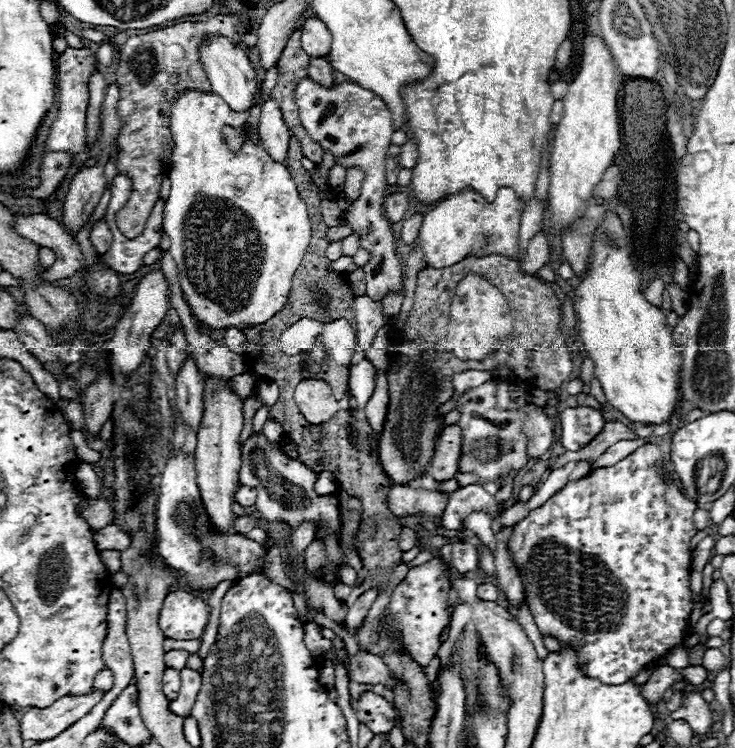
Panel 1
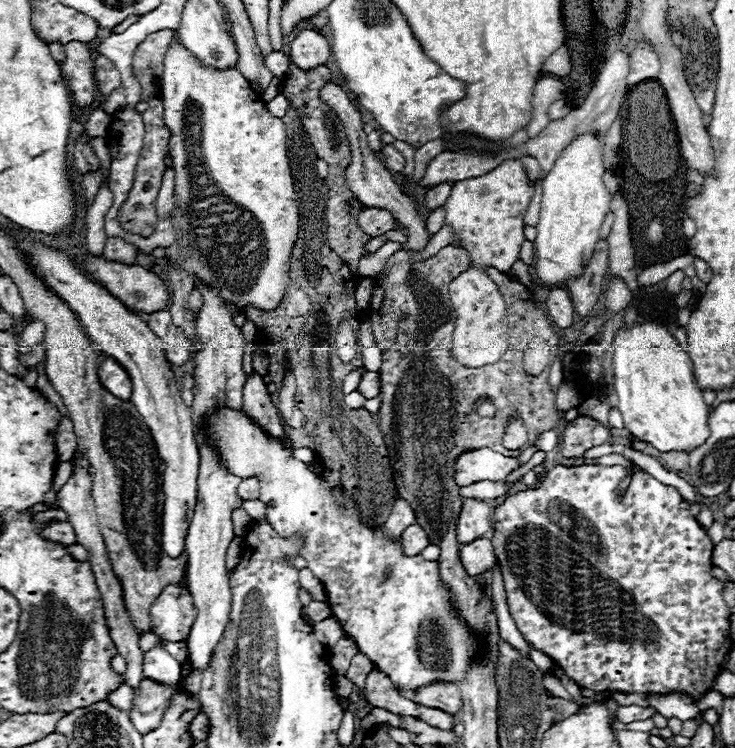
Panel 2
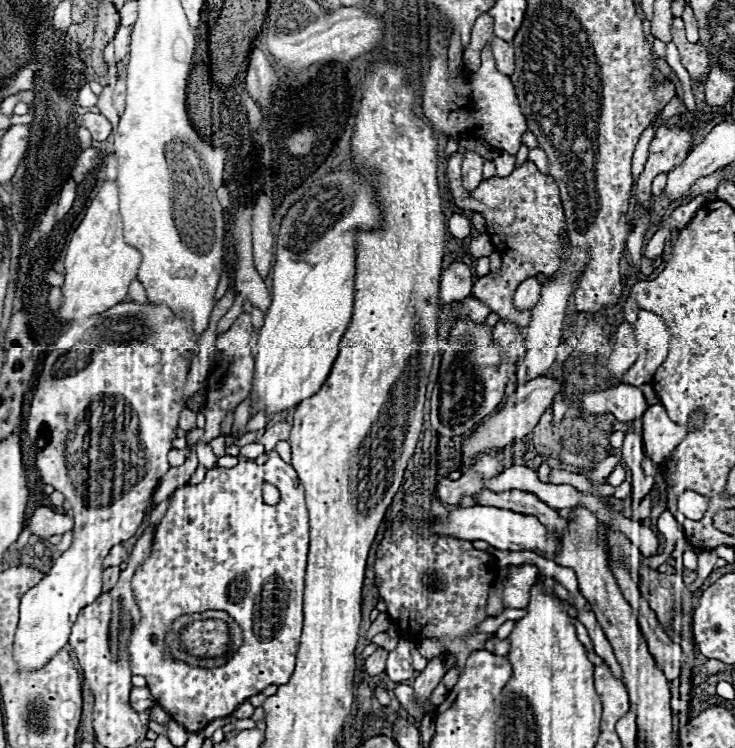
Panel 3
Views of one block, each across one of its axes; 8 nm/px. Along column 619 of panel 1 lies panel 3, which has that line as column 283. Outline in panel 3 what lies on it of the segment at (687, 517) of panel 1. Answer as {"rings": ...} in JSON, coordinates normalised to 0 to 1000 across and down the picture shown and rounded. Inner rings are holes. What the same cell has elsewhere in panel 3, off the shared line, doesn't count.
{"rings":[[[376,604],[356,623],[346,618],[327,618],[318,626],[286,626],[280,639],[267,650],[248,650],[218,695],[204,746],[188,759],[180,773],[185,805],[193,816],[193,829],[182,837],[177,850],[177,893],[182,901],[196,904],[212,939],[256,979],[275,976],[291,960],[313,957],[332,936],[354,928],[367,914],[389,914],[400,898],[408,845],[411,845],[411,789],[419,738],[419,682],[414,674],[414,652],[395,620],[386,620]],[[356,644],[376,650],[384,660],[376,676],[356,671]],[[362,778],[362,826],[351,826],[356,783]],[[305,816],[332,842],[332,864],[299,893],[259,893],[248,885],[223,880],[223,845],[226,834],[248,821]]]}

